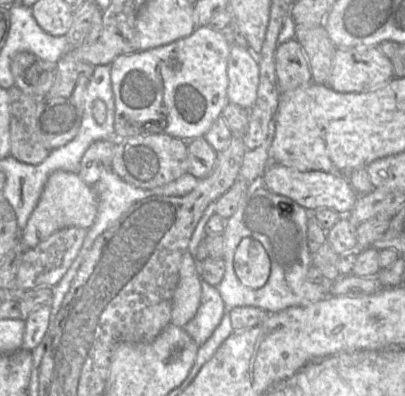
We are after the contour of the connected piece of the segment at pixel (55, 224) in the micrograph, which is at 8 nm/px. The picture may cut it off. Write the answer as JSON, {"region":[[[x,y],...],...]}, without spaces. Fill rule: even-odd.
{"region":[[[55,171],[48,177],[26,227],[20,230],[20,241],[25,249],[30,249],[61,229],[67,227],[88,229],[96,219],[97,210],[98,197],[92,186],[86,184],[78,173]]]}

